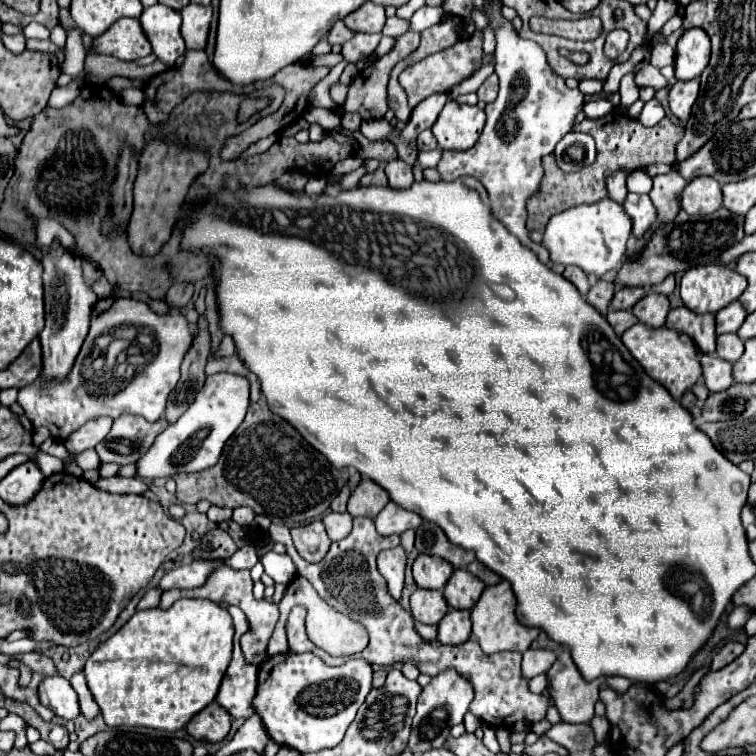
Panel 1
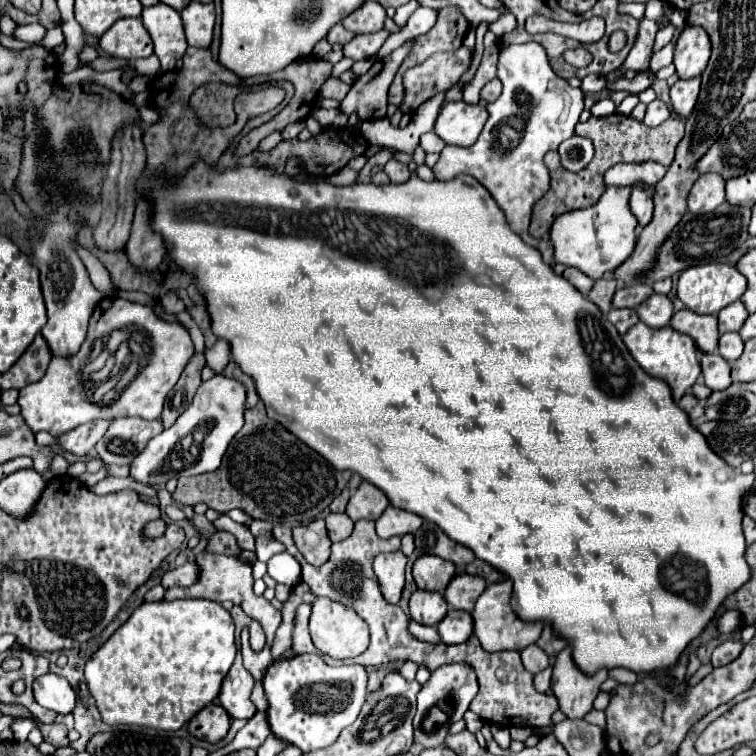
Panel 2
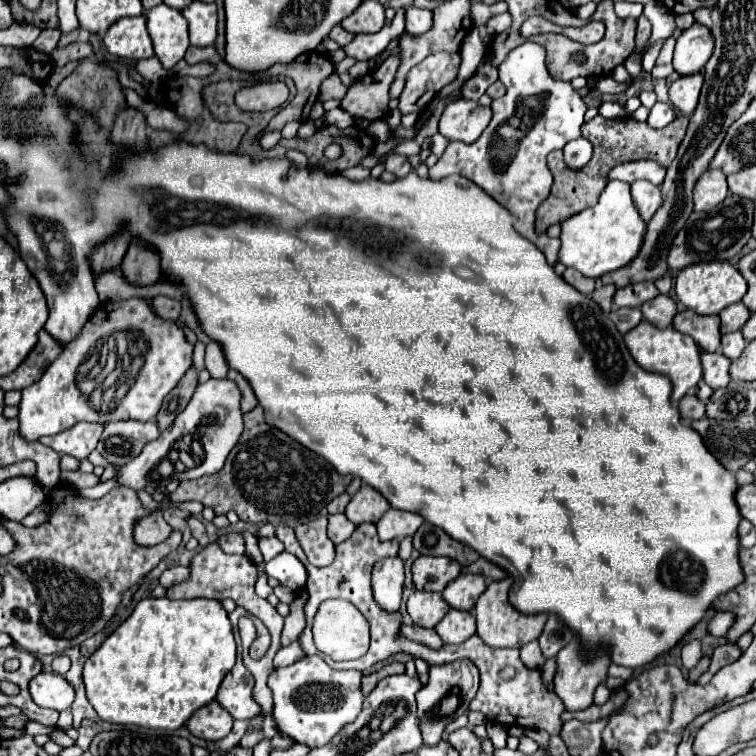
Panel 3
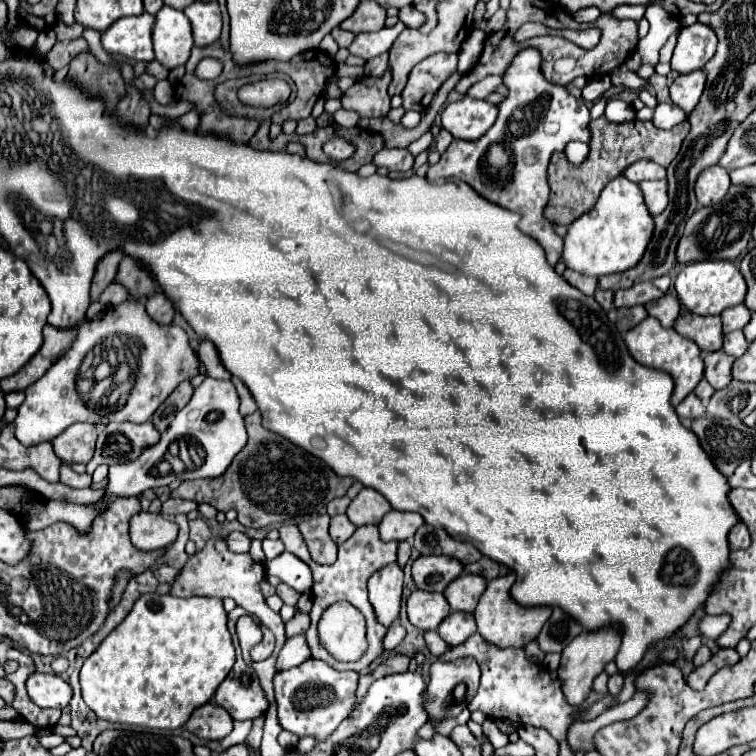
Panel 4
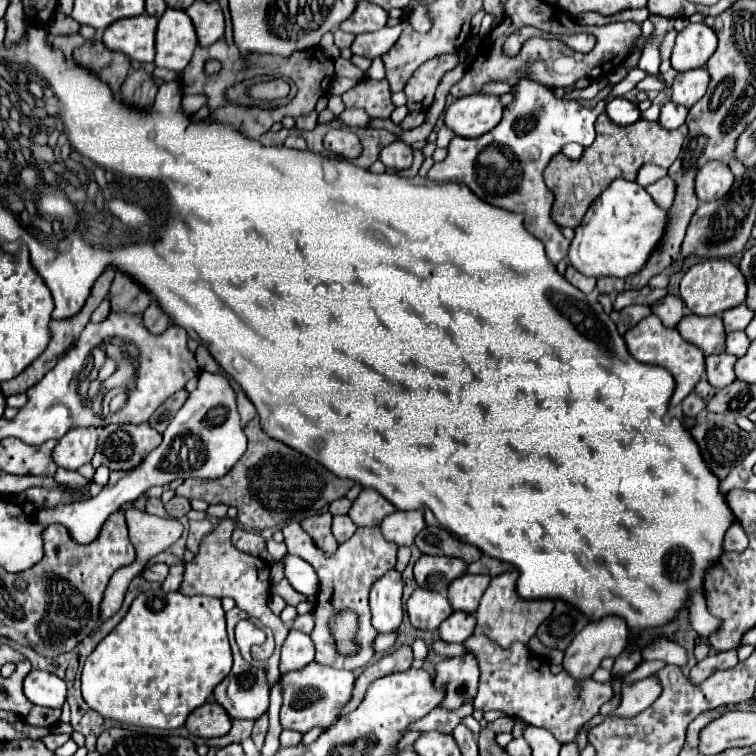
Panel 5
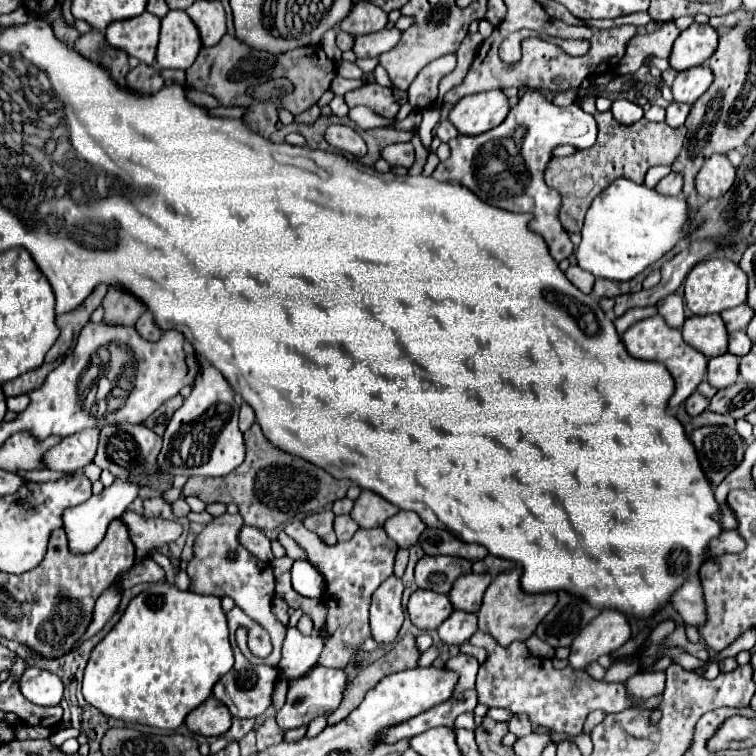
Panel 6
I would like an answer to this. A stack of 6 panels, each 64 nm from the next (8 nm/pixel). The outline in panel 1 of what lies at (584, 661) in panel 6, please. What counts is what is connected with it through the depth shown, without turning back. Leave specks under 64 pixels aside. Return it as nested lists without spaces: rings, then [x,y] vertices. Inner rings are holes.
[[[562,650],[554,666],[546,672],[548,694],[560,712],[562,722],[588,724],[594,718],[594,704],[598,702],[598,686],[604,678],[586,682],[570,658],[568,650]]]

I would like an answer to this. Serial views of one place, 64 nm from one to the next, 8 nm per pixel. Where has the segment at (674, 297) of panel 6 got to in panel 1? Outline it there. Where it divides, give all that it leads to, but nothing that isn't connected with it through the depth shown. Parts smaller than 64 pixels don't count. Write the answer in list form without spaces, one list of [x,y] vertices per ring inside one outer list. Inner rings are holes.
[[[648,292],[642,300],[638,300],[632,308],[634,316],[650,326],[650,328],[660,328],[664,326],[666,322],[666,314],[670,310],[670,302],[668,302],[668,296],[664,294],[654,294],[654,292]]]

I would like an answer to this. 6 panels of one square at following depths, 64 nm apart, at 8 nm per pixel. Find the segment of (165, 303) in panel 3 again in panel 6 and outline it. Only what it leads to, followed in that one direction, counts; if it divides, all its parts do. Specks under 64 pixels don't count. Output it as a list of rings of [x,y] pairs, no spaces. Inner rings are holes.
[[[146,310],[144,316],[140,316],[140,320],[136,322],[136,330],[138,330],[144,338],[148,338],[148,340],[158,340],[158,338],[162,336],[158,324],[154,324],[152,312],[148,312],[148,310]]]

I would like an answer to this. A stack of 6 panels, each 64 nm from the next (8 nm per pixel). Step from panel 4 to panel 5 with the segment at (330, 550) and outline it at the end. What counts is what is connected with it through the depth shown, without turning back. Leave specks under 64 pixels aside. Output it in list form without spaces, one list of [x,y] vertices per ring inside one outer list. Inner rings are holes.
[[[318,514],[318,516],[310,516],[306,520],[302,520],[302,528],[304,532],[312,538],[312,542],[326,554],[332,556],[338,548],[332,532],[330,532],[330,524],[332,524],[332,514]]]

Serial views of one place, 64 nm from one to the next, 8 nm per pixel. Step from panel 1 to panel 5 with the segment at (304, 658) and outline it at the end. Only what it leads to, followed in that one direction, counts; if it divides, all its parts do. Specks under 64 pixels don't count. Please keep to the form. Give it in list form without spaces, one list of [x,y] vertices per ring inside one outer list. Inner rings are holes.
[[[310,662],[300,670],[292,670],[280,676],[282,686],[282,708],[280,708],[280,724],[282,728],[296,730],[300,734],[310,732],[312,728],[328,730],[340,720],[342,708],[350,702],[354,690],[356,676],[348,670],[328,668],[318,662]]]

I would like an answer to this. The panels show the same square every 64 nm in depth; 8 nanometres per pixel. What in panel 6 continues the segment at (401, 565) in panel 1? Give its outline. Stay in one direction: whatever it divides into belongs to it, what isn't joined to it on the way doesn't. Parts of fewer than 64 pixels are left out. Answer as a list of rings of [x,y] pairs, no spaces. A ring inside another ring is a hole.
[[[394,574],[386,578],[372,594],[372,606],[370,606],[372,638],[384,646],[394,642],[404,622],[400,600],[402,600],[402,580],[396,578]]]

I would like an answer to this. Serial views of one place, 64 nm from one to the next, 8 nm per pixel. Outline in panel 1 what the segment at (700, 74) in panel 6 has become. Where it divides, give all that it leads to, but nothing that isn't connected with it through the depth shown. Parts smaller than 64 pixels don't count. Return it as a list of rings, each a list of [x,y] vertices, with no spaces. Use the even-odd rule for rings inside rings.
[[[688,80],[688,82],[676,82],[670,86],[670,94],[668,94],[668,104],[672,114],[680,120],[686,122],[690,116],[690,110],[698,98],[698,90],[700,90],[700,80]]]

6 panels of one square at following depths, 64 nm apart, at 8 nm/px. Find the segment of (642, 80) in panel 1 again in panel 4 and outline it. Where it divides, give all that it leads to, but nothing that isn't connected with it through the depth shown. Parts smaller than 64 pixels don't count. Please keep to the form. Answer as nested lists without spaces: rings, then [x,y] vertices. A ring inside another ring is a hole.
[[[604,76],[598,80],[590,80],[590,84],[582,90],[582,96],[584,96],[584,100],[596,100],[596,98],[604,96],[610,88],[612,88],[610,76]]]

